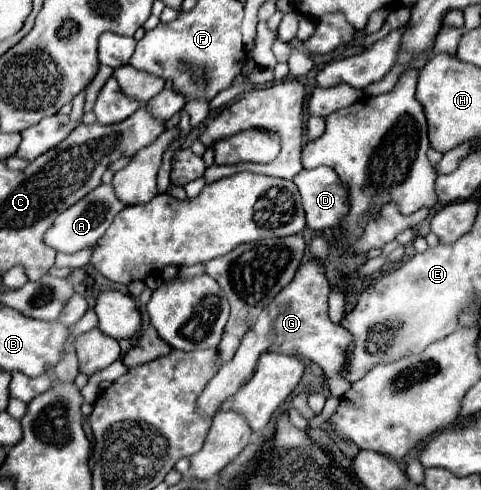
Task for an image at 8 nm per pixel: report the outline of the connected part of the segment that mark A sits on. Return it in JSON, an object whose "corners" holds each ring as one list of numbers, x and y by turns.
{"corners":[[99,185,95,191,91,191,81,201,77,201,69,209,65,209,61,215,57,215,55,223,45,233,45,243,49,247,53,247,55,251,61,251,61,253,77,253,77,251,81,251,85,247,93,247,93,245,97,245,97,241,103,237,103,233,111,225,113,217,123,207,125,205,115,197,111,185]]}

